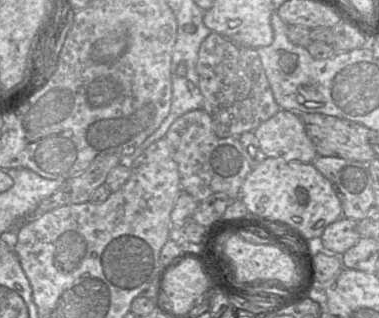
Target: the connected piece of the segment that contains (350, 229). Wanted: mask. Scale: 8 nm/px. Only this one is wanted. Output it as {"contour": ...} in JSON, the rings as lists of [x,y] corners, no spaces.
{"contour":[[[342,214],[340,219],[328,225],[320,237],[325,250],[341,256],[353,247],[361,238],[358,233],[358,222]]]}

